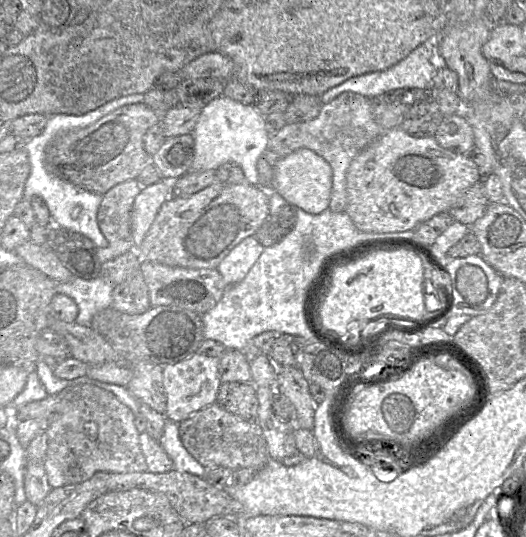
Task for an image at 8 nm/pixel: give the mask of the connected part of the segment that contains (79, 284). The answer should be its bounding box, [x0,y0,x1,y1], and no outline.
[56,276,114,326]

